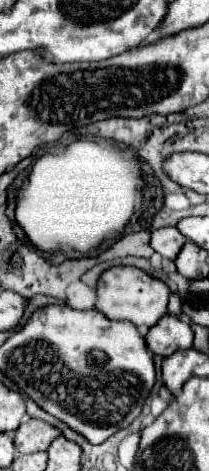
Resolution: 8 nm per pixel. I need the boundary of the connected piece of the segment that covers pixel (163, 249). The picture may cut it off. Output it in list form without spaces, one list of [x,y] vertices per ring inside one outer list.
[[[168,226],[168,228],[160,228],[160,230],[154,230],[154,232],[152,232],[152,242],[150,242],[150,246],[152,246],[160,256],[174,260],[186,242],[188,242],[188,238],[186,238],[184,234],[180,234],[178,228]]]

